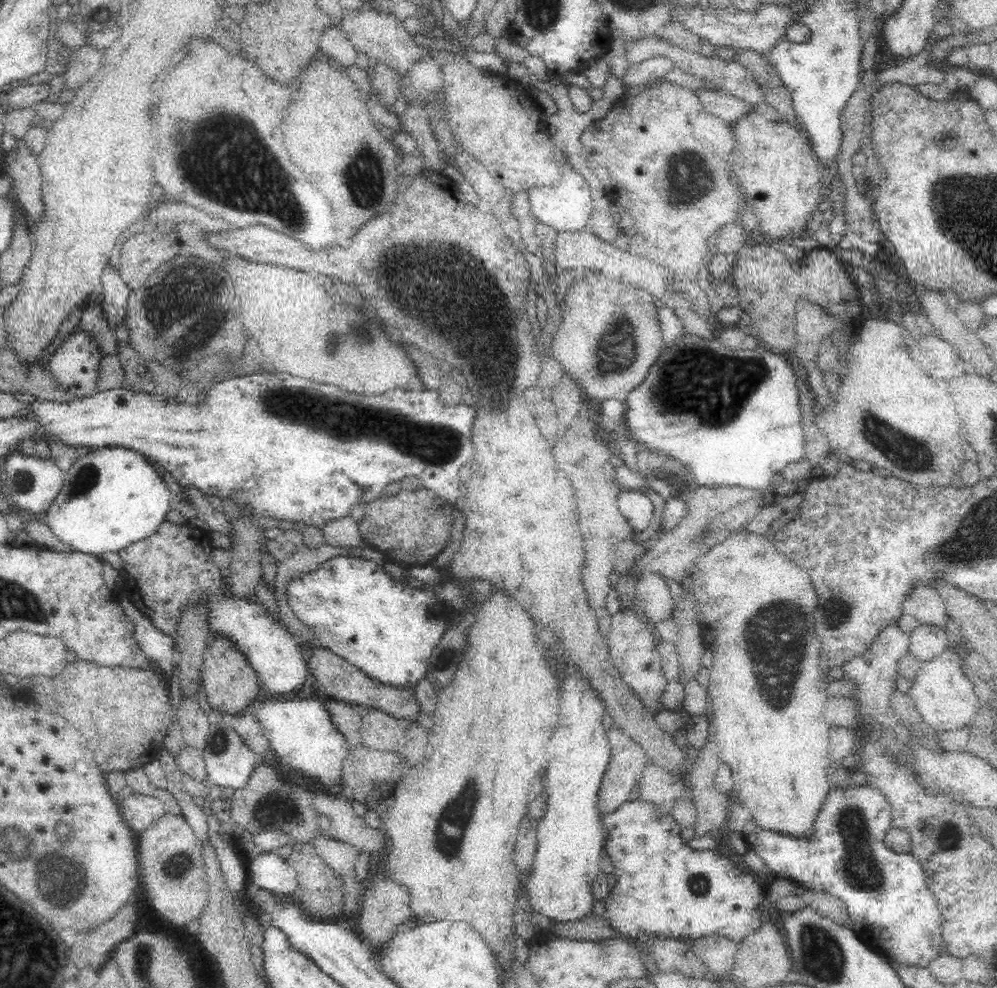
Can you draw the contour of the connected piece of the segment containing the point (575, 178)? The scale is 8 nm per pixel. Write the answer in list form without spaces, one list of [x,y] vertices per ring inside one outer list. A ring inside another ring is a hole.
[[[556,150],[556,157],[561,163],[561,181],[556,188],[532,188],[530,194],[530,206],[532,206],[532,214],[536,216],[536,220],[540,220],[542,224],[550,226],[550,230],[560,232],[561,234],[580,234],[584,231],[586,224],[589,222],[590,212],[592,212],[592,200],[590,200],[590,188],[584,182],[584,178],[580,178],[580,174],[576,174],[572,167],[566,163],[564,155]]]

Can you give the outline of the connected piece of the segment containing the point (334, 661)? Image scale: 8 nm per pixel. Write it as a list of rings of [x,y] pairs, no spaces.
[[[321,647],[316,648],[314,654],[308,657],[306,661],[310,672],[309,678],[315,684],[322,684],[322,688],[330,694],[329,698],[334,698],[346,704],[353,704],[354,706],[364,705],[368,709],[380,710],[391,715],[396,720],[405,718],[410,722],[414,722],[419,716],[419,709],[413,696],[413,690],[388,687],[388,685],[375,681],[347,660]]]

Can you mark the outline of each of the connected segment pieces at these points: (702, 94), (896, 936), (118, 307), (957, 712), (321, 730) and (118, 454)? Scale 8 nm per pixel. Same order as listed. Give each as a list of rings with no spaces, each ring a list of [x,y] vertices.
[[[700,86],[700,88],[692,90],[692,93],[700,99],[700,103],[706,110],[710,110],[710,114],[731,125],[738,118],[744,116],[748,110],[752,110],[753,106],[752,103],[745,102],[723,89]]]
[[[846,782],[846,785],[843,786],[843,790],[841,790],[841,788],[840,790],[832,790],[832,792],[829,792],[826,798],[824,798],[824,802],[822,803],[822,806],[820,806],[820,810],[818,811],[818,814],[816,814],[816,818],[814,818],[812,824],[813,834],[806,836],[804,839],[798,839],[791,835],[784,835],[784,833],[778,831],[762,829],[761,826],[756,824],[756,821],[753,818],[745,824],[745,828],[741,834],[747,841],[748,847],[756,852],[763,860],[763,863],[766,864],[768,870],[771,870],[777,878],[787,878],[794,884],[798,884],[798,886],[804,886],[806,889],[812,889],[819,893],[828,893],[830,896],[838,897],[843,901],[849,911],[849,917],[853,922],[855,933],[872,951],[875,951],[885,958],[893,958],[902,964],[916,964],[922,968],[927,968],[930,961],[939,956],[938,950],[940,950],[940,946],[942,946],[942,935],[940,935],[940,930],[942,930],[942,919],[940,919],[940,911],[938,911],[936,897],[932,894],[931,890],[928,890],[927,879],[925,878],[925,872],[923,871],[921,864],[914,858],[914,855],[911,852],[898,854],[886,845],[886,834],[888,834],[892,828],[891,820],[892,807],[881,792],[872,789],[868,784],[856,787]]]
[[[106,264],[104,272],[102,272],[99,290],[104,296],[105,309],[108,312],[110,324],[118,326],[118,322],[126,317],[131,291],[120,279],[118,271],[110,264]]]
[[[943,650],[936,658],[922,661],[912,680],[907,699],[914,705],[919,717],[937,733],[970,727],[978,714],[979,695],[968,681],[963,662],[951,650]]]
[[[269,700],[263,703],[254,701],[249,712],[260,723],[262,733],[269,740],[272,750],[278,756],[279,767],[283,771],[296,769],[304,776],[316,778],[318,782],[330,786],[342,782],[341,774],[344,760],[348,757],[349,744],[336,724],[332,723],[332,716],[328,713],[327,704],[320,700],[294,700],[294,702],[280,702],[280,700]]]
[[[104,447],[80,457],[66,473],[59,494],[50,502],[46,514],[46,525],[56,540],[74,551],[102,559],[103,554],[118,553],[140,539],[154,534],[169,512],[170,493],[158,472],[146,461],[146,457],[135,450],[124,447]]]

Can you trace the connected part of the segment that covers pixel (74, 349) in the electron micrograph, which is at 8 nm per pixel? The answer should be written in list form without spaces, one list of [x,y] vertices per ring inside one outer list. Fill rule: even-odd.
[[[74,333],[63,340],[47,366],[61,388],[86,397],[96,392],[102,355],[84,333]]]

